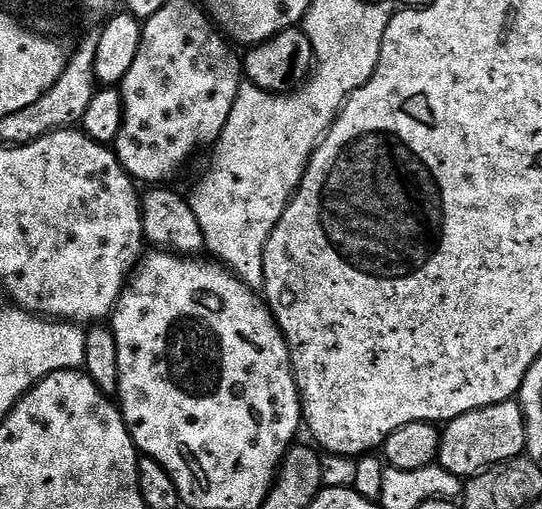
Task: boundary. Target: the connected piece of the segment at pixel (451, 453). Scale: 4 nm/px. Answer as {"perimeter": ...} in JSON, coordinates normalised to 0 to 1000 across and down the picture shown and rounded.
{"perimeter":[[[943,786],[878,804],[827,829],[814,853],[810,910],[839,935],[863,941],[904,914],[941,906],[969,888],[969,811],[952,786]]]}

